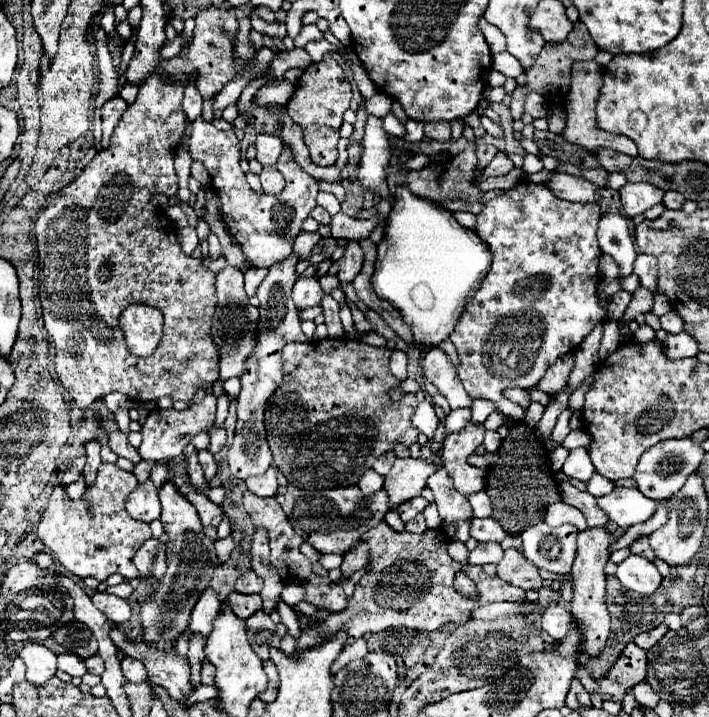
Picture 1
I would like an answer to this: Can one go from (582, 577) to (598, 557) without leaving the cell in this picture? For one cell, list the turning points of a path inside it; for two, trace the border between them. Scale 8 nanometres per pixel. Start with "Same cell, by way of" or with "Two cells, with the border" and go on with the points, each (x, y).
Same cell, by way of (588, 566)

